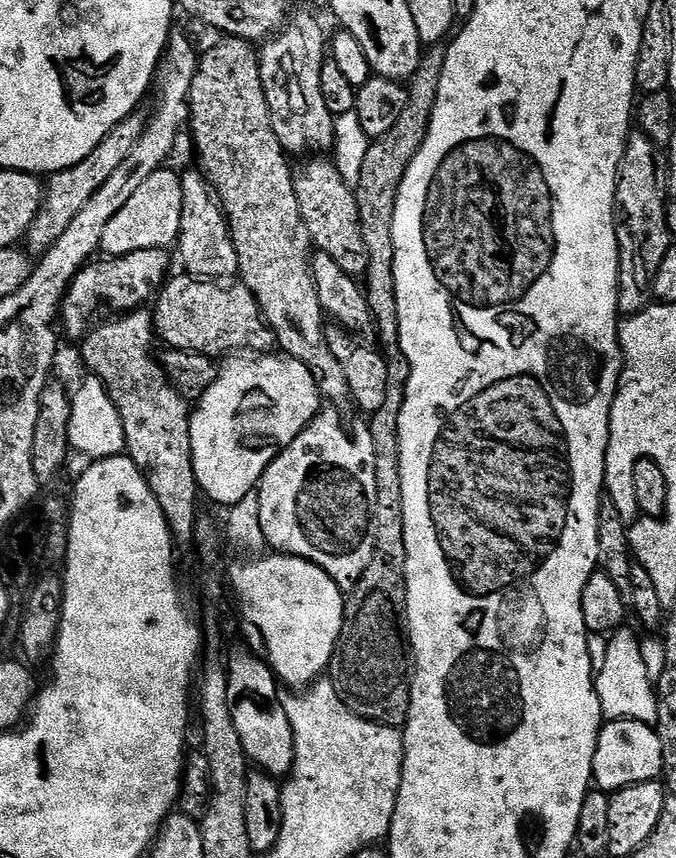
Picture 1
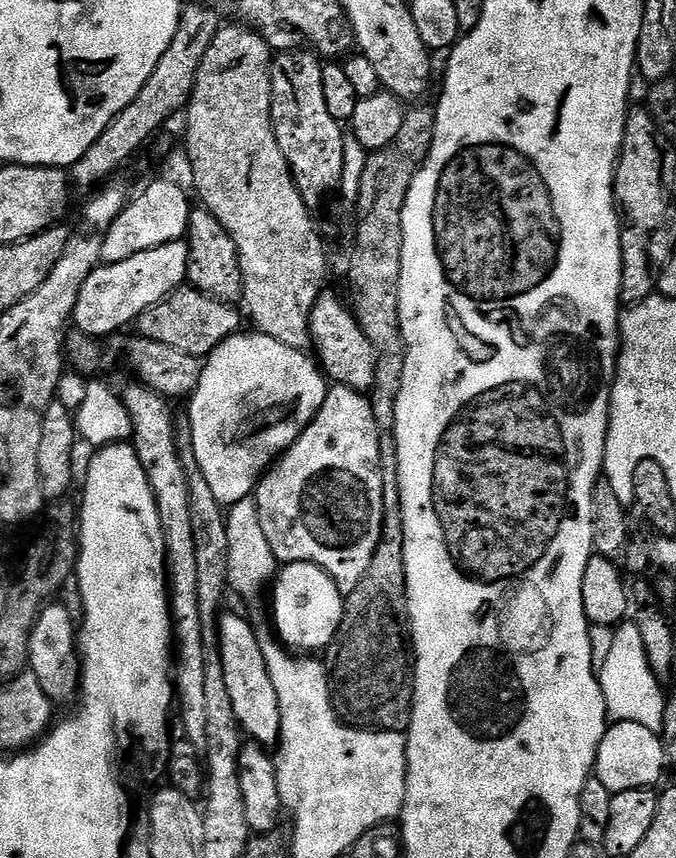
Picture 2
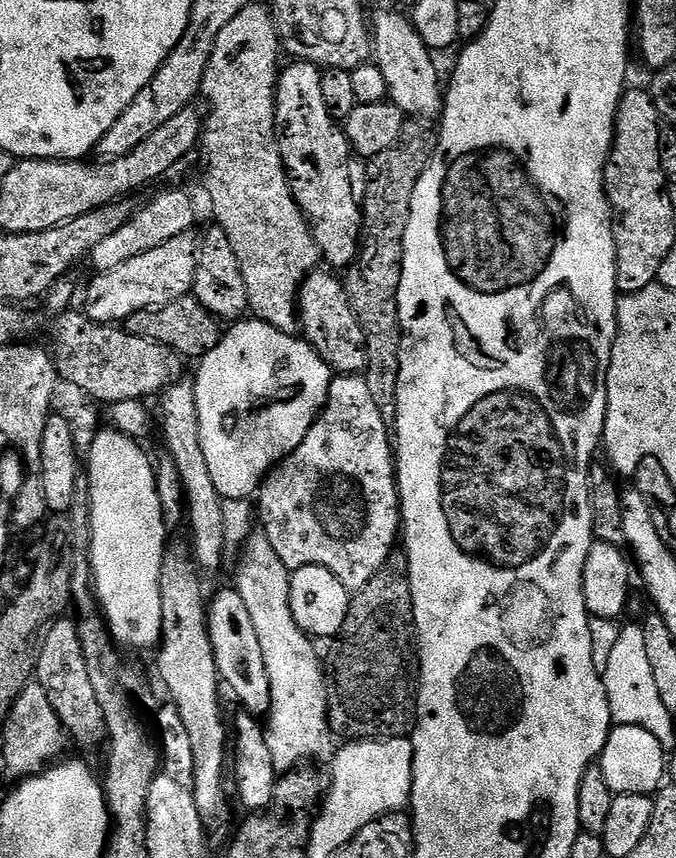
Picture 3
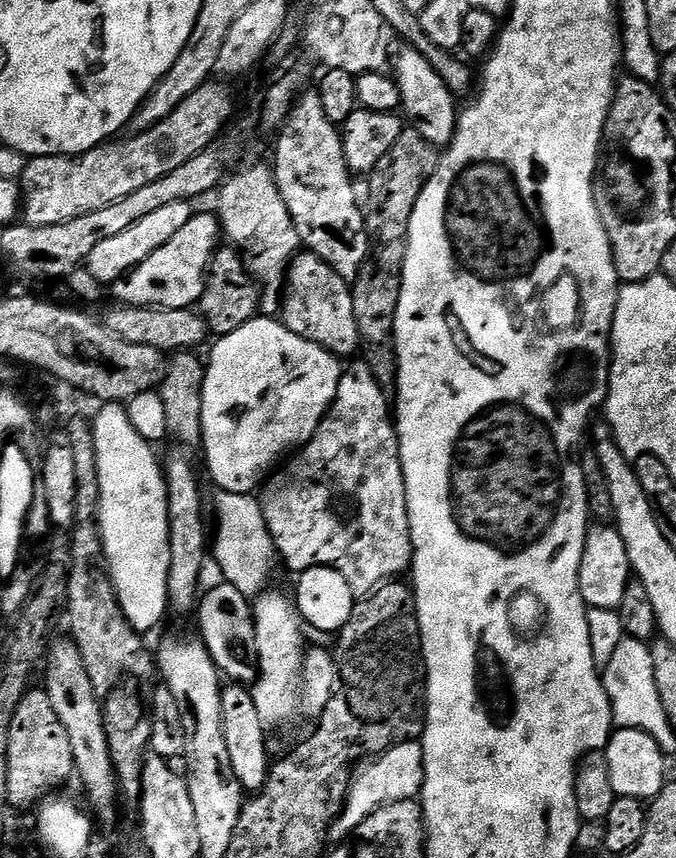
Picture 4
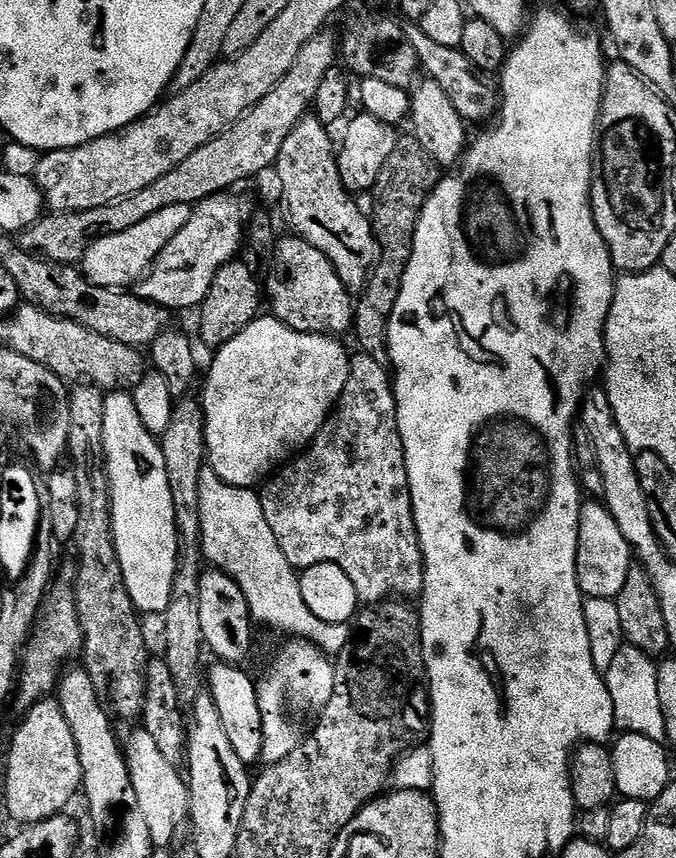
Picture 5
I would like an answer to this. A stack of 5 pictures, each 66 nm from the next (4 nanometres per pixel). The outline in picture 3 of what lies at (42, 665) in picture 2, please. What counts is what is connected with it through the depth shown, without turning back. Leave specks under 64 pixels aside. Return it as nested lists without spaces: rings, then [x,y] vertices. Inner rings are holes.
[[[59,618],[49,625],[37,649],[35,681],[49,699],[54,714],[58,714],[60,724],[72,736],[88,748],[105,739],[102,706],[98,706],[94,696],[94,686],[91,685],[89,670],[86,667],[85,655],[82,652],[80,631],[77,623],[69,618]]]

